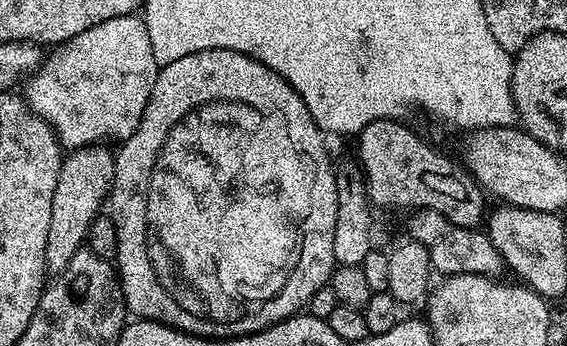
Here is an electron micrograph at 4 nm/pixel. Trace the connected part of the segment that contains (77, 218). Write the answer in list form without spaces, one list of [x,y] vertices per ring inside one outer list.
[[[103,143],[90,144],[87,148],[69,151],[63,157],[58,186],[54,186],[54,202],[50,206],[50,230],[46,230],[46,268],[49,273],[58,274],[66,270],[70,258],[85,247],[91,226],[101,215],[100,203],[109,199],[116,157],[113,149],[104,147],[108,146]]]

